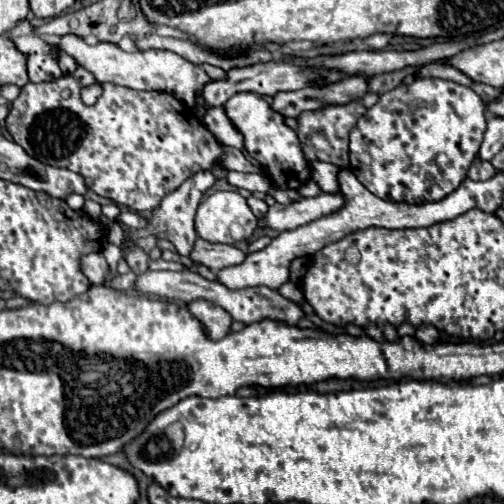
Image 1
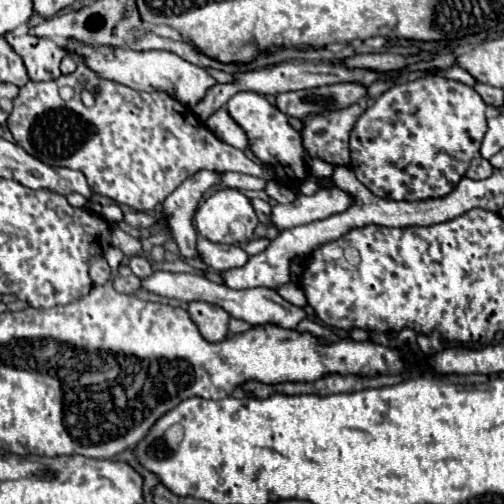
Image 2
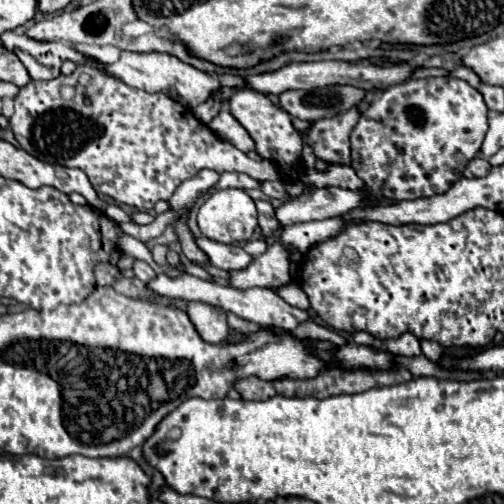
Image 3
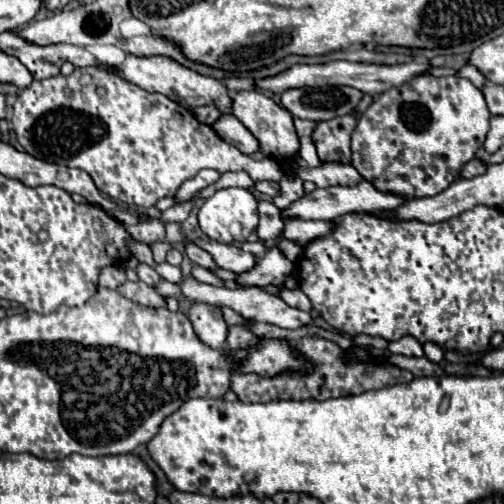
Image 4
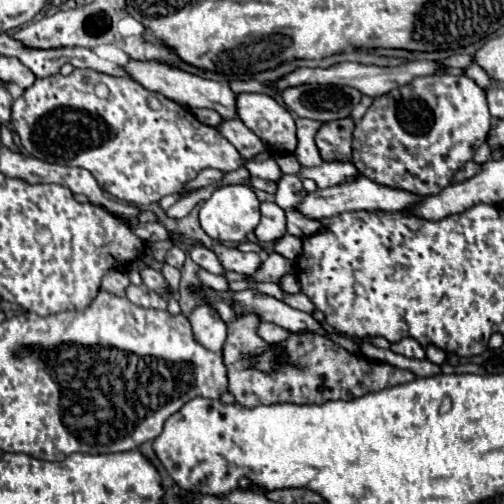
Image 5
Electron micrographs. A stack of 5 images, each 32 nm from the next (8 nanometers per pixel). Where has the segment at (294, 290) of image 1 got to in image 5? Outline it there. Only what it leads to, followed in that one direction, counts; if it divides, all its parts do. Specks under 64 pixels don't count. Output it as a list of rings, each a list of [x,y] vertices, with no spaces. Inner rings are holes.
[[[298,292],[298,294],[284,294],[284,302],[296,310],[302,310],[302,312],[308,312],[312,314],[314,312],[314,304],[308,300],[306,294]]]

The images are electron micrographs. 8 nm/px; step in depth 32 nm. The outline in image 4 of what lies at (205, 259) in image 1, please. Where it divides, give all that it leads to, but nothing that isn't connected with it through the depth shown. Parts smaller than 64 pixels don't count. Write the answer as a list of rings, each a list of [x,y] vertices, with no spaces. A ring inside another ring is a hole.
[[[198,238],[196,244],[200,248],[204,248],[212,256],[212,260],[216,260],[218,268],[240,274],[240,272],[250,270],[256,264],[256,256],[244,252],[242,248],[238,248],[234,244],[222,244],[216,240],[202,240],[202,238]]]

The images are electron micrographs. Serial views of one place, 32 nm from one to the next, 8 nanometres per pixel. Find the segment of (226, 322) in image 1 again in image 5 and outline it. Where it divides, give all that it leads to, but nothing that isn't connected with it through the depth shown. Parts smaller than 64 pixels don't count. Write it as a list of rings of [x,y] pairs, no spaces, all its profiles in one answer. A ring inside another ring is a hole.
[[[198,304],[190,312],[190,324],[194,338],[212,352],[222,352],[226,342],[226,324],[210,304]]]

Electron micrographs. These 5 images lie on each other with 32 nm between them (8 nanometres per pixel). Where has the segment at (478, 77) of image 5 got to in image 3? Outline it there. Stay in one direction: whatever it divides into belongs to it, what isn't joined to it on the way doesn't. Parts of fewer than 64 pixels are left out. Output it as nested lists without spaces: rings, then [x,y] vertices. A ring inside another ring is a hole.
[[[458,66],[458,68],[454,68],[452,72],[450,72],[450,76],[452,78],[458,78],[458,80],[464,80],[464,82],[468,82],[468,84],[472,84],[474,88],[478,88],[482,82],[480,82],[480,78],[470,70],[470,68],[466,68],[466,66]]]

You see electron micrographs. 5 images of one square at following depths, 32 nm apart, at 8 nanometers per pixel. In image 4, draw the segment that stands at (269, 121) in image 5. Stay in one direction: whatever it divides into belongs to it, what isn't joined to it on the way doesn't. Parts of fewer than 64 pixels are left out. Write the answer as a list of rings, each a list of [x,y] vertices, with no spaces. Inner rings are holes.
[[[242,90],[232,96],[232,114],[252,132],[252,136],[260,144],[260,152],[278,164],[288,164],[296,158],[300,150],[300,138],[292,124],[292,114],[278,106],[270,96],[258,90]]]

